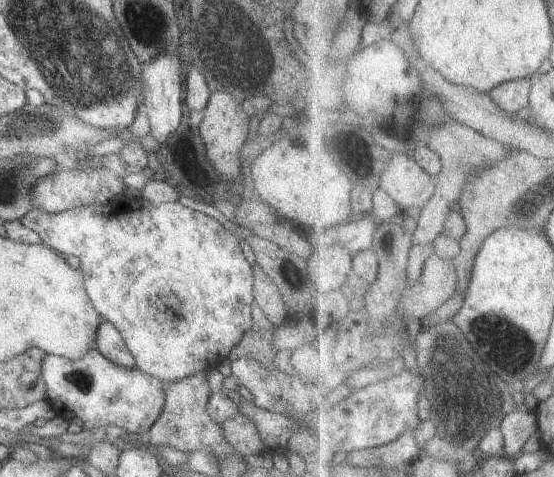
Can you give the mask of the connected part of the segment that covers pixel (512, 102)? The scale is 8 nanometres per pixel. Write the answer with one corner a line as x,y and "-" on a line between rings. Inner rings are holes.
520,79
520,81
511,81
495,87
489,94
494,101
509,114
524,114
526,109
531,105
530,93
532,93
532,81
-
520,111
520,113
518,113

